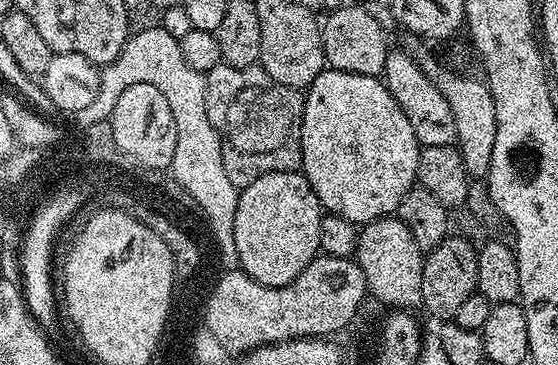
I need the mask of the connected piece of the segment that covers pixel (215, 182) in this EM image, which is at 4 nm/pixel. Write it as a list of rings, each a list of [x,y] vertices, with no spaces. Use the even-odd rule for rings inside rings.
[[[162,24],[150,26],[147,30],[135,29],[127,38],[120,56],[106,66],[101,67],[100,92],[96,100],[88,104],[86,114],[82,118],[98,118],[104,120],[102,114],[112,112],[114,100],[120,100],[120,92],[124,88],[132,88],[132,84],[152,84],[168,100],[172,107],[172,116],[176,119],[176,156],[173,163],[176,167],[177,179],[185,183],[185,190],[190,190],[205,206],[213,222],[214,234],[219,242],[229,248],[230,254],[224,260],[231,270],[239,269],[234,239],[236,224],[236,204],[240,193],[239,187],[228,180],[228,172],[224,172],[224,156],[222,155],[222,137],[212,128],[208,120],[206,107],[206,75],[191,68],[188,60],[184,60],[184,52],[180,52],[179,38],[172,36]]]

